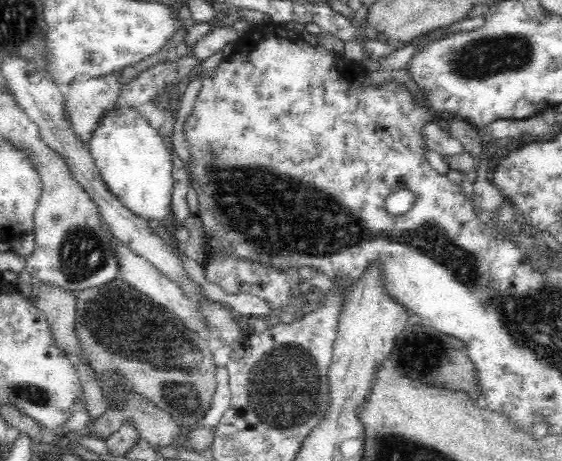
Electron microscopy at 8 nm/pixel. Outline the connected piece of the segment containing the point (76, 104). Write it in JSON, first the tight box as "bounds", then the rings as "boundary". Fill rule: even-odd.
{"bounds":[63,74,121,145],"boundary":[[[115,74],[74,80],[63,88],[67,119],[76,135],[88,145],[90,136],[110,110],[121,102],[121,87]]]}

